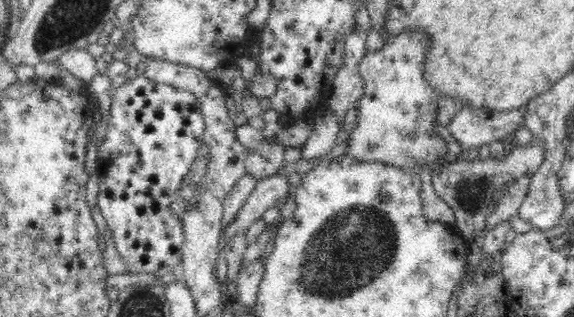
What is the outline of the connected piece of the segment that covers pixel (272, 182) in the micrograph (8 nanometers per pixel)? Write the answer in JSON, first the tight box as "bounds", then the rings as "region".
{"bounds":[223,175,290,242],"region":[[[276,175],[256,182],[255,188],[249,192],[250,197],[246,198],[244,205],[236,213],[234,223],[226,227],[223,235],[226,242],[235,235],[246,234],[256,220],[261,219],[268,209],[276,206],[278,199],[288,198],[289,190],[290,184],[286,176]]]}

